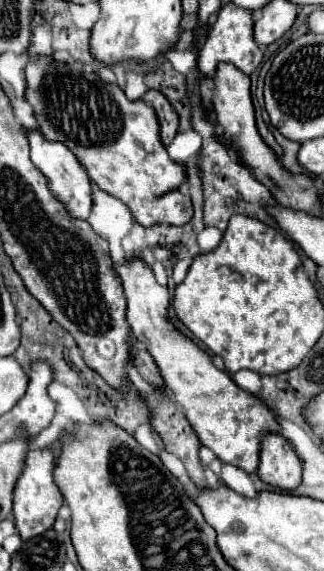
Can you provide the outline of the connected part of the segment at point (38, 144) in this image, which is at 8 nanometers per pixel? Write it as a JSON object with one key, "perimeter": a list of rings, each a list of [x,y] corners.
{"perimeter":[[[25,129],[25,131],[29,131],[33,165],[47,177],[49,191],[65,205],[69,217],[87,219],[91,205],[93,205],[91,183],[89,183],[89,177],[85,175],[85,171],[81,171],[81,167],[77,167],[77,159],[73,159],[73,155],[69,155],[69,149],[63,143],[45,143],[45,139],[41,139],[41,135],[37,135],[37,131],[33,131],[33,129]]]}

